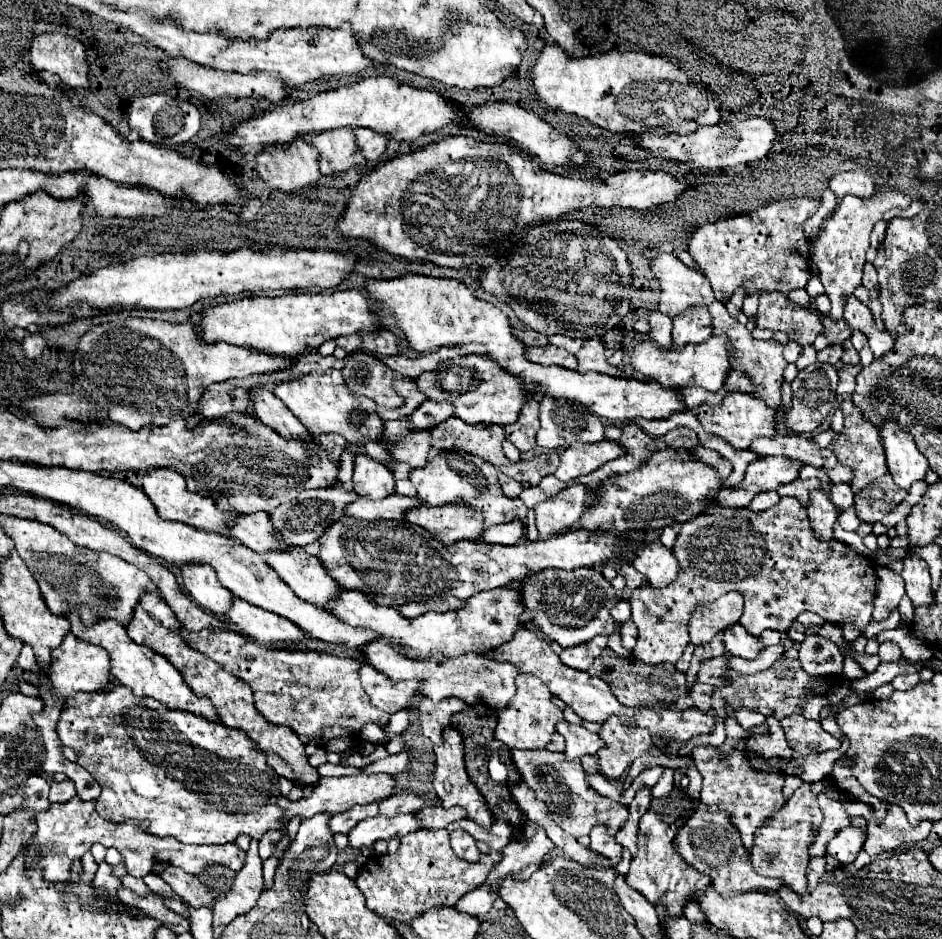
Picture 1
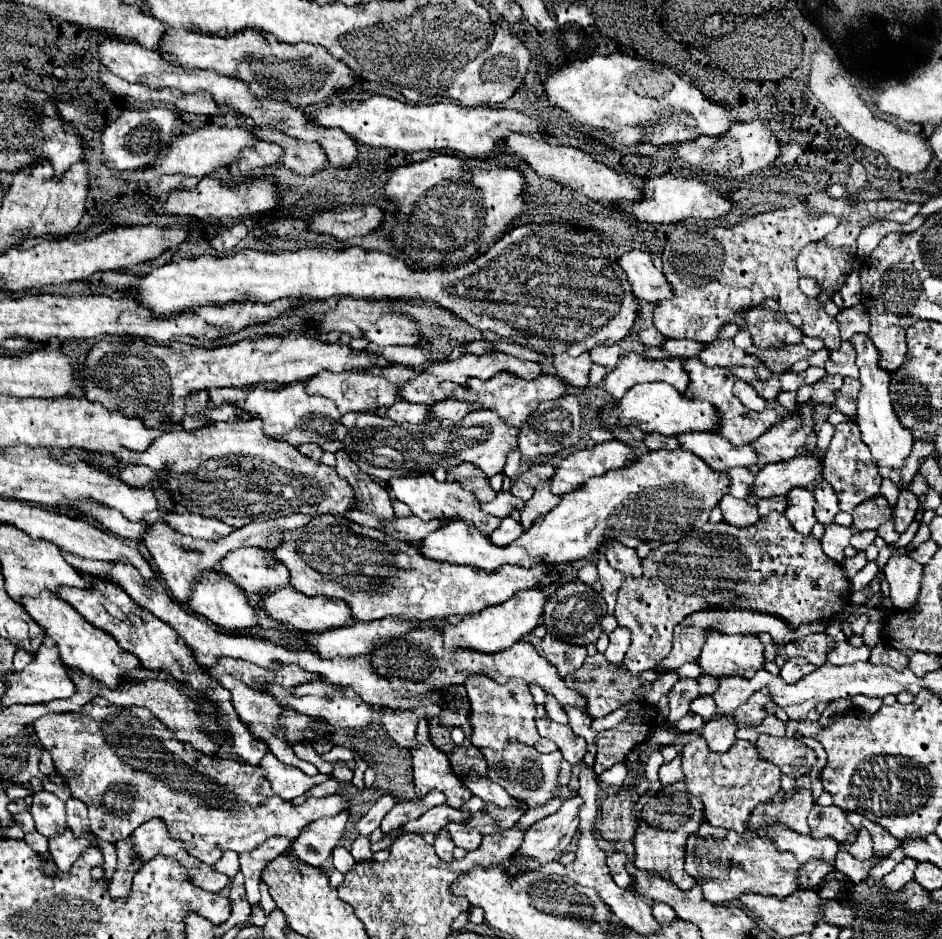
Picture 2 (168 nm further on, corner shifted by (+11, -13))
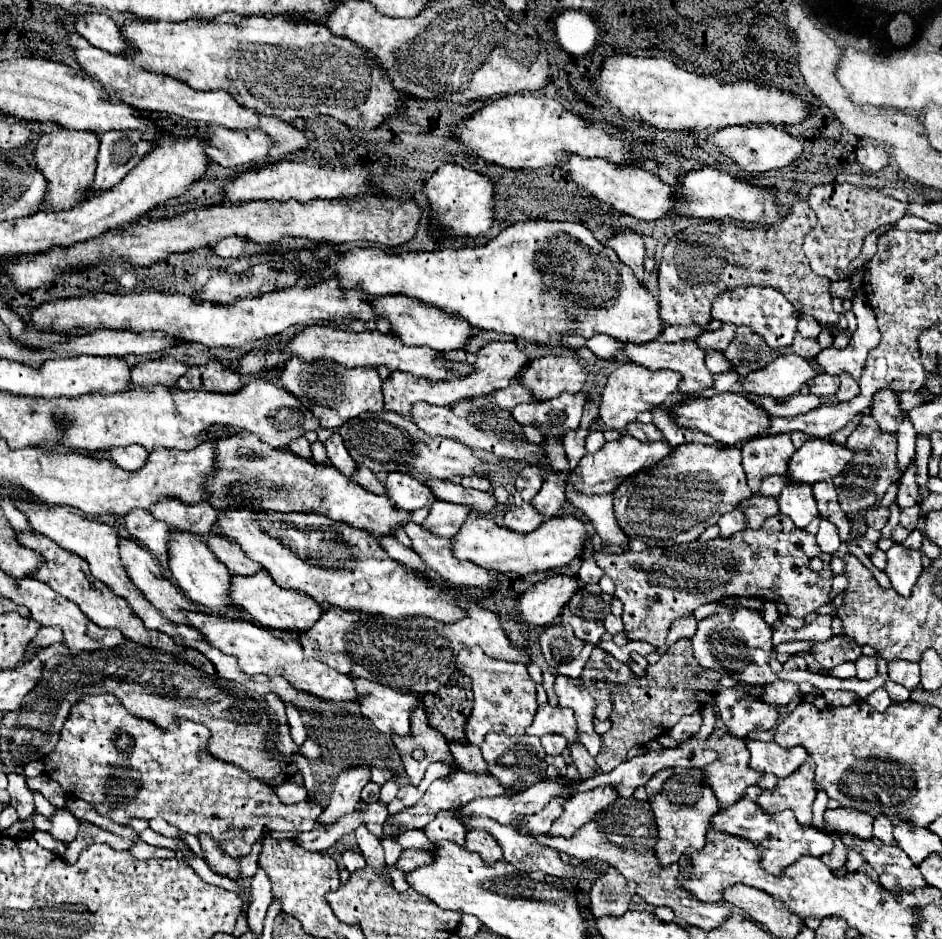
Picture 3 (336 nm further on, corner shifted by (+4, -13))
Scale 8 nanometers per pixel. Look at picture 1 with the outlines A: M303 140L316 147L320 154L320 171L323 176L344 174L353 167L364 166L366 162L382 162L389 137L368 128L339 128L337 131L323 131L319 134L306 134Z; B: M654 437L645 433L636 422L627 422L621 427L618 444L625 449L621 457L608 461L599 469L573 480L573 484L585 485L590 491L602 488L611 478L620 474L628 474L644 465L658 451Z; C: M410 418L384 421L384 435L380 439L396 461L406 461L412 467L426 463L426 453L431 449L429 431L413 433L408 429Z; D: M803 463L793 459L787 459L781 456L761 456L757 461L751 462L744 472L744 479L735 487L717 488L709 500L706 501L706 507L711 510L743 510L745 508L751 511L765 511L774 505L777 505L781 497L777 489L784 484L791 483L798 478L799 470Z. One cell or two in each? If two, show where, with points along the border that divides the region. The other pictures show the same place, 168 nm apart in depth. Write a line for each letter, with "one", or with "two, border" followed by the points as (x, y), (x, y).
A: two, border (354, 130), (355, 139), (367, 161)
B: one
C: one
D: two, border (776, 490), (759, 492), (747, 507)

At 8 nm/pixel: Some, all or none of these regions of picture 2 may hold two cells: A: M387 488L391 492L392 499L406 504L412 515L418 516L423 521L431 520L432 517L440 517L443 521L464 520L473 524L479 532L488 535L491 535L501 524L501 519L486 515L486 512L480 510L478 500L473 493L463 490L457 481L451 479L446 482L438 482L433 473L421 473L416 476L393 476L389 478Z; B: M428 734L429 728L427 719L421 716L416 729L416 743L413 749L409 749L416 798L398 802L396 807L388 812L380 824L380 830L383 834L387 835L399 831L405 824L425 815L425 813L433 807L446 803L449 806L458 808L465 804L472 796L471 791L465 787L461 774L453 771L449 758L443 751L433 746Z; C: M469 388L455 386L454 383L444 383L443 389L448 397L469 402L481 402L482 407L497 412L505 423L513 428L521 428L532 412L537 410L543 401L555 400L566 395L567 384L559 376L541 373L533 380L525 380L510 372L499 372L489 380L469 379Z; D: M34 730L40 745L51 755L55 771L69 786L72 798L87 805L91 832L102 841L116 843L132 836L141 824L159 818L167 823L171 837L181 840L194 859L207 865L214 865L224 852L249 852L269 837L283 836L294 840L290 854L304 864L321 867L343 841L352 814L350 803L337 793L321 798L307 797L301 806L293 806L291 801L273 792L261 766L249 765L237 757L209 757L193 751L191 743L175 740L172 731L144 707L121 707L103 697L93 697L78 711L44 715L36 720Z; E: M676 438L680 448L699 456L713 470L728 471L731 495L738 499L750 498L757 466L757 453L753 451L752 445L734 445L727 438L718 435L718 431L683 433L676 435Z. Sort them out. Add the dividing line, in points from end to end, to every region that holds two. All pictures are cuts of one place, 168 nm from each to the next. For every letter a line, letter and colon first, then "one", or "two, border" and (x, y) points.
A: one
B: two, border (416, 797), (423, 797), (430, 790), (438, 790), (445, 797), (446, 802)
C: one
D: two, border (349, 809), (346, 808), (339, 813), (309, 823), (295, 840)
E: two, border (755, 470), (744, 466), (736, 466), (728, 471)

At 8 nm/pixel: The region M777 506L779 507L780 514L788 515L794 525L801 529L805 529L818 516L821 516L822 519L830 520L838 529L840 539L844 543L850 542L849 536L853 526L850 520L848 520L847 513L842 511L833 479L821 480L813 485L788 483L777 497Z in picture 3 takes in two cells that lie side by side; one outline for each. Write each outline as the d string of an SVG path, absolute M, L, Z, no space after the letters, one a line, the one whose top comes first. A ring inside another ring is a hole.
M833 479L821 480L819 483L813 484L812 491L821 518L830 520L836 526L838 535L844 543L850 542L849 536L853 526L848 520L847 513L842 511Z
M788 483L777 497L780 514L788 515L794 525L805 529L812 520L820 517L812 485Z

